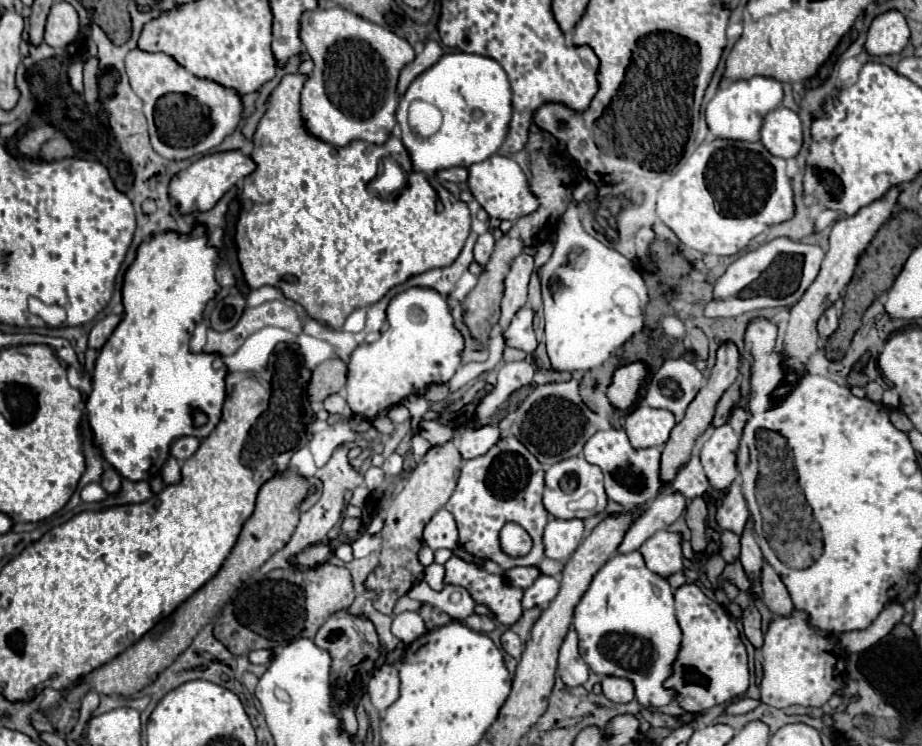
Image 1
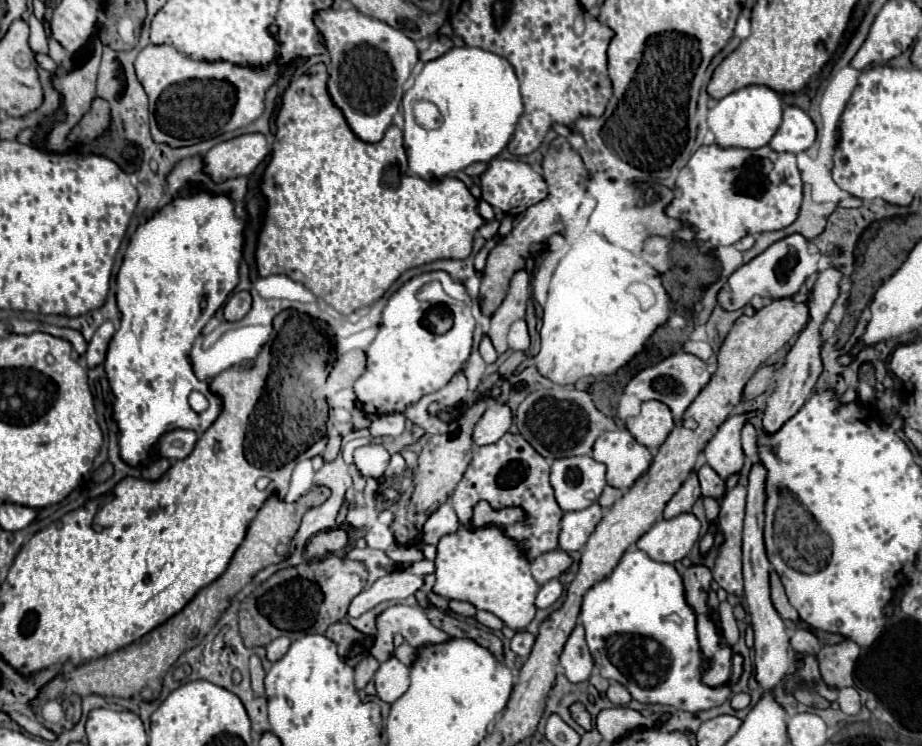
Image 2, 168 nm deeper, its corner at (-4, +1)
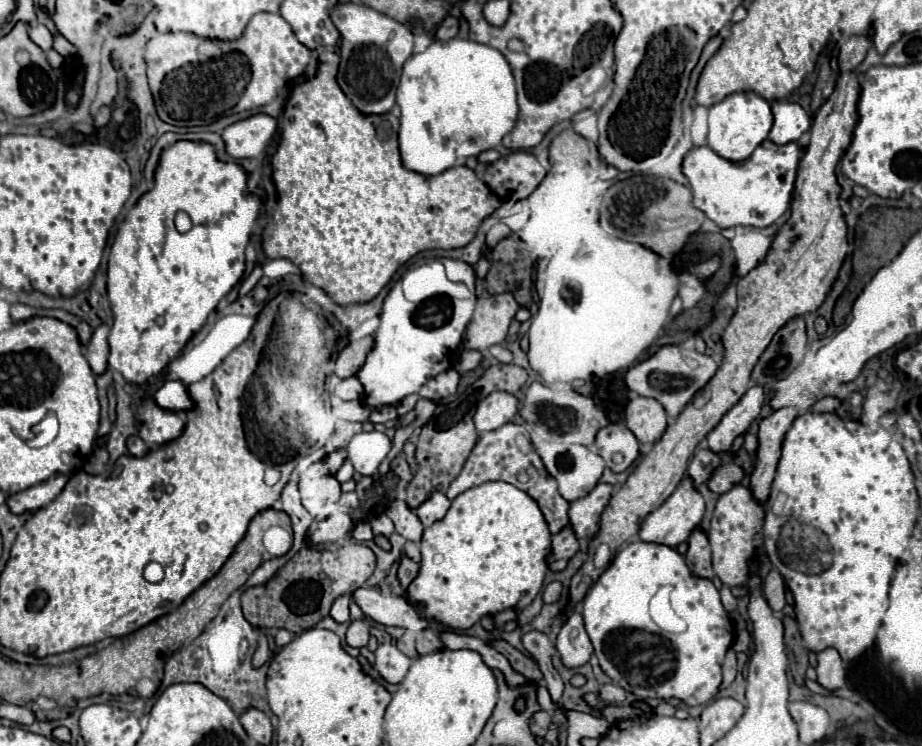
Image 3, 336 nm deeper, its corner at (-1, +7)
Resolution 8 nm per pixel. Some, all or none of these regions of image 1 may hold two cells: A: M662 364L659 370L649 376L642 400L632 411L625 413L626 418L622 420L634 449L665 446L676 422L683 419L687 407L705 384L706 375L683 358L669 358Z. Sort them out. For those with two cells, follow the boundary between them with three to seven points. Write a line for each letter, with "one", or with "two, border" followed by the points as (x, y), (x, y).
A: two, border (639, 403), (668, 410), (676, 421)

